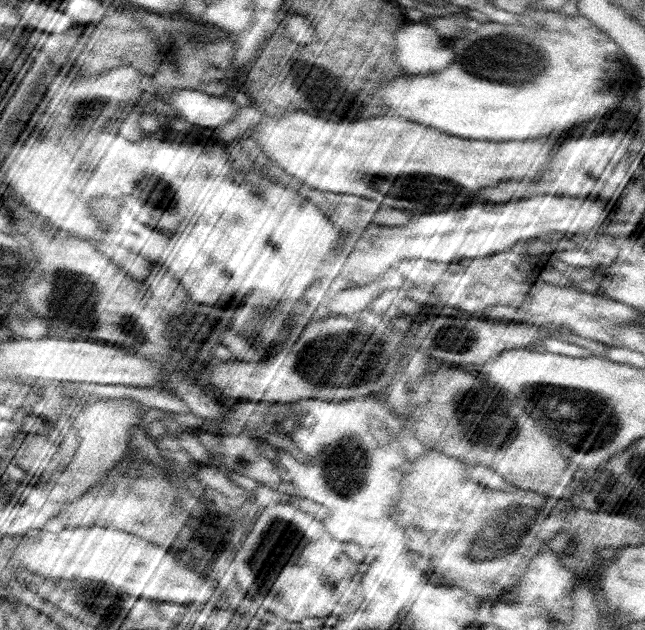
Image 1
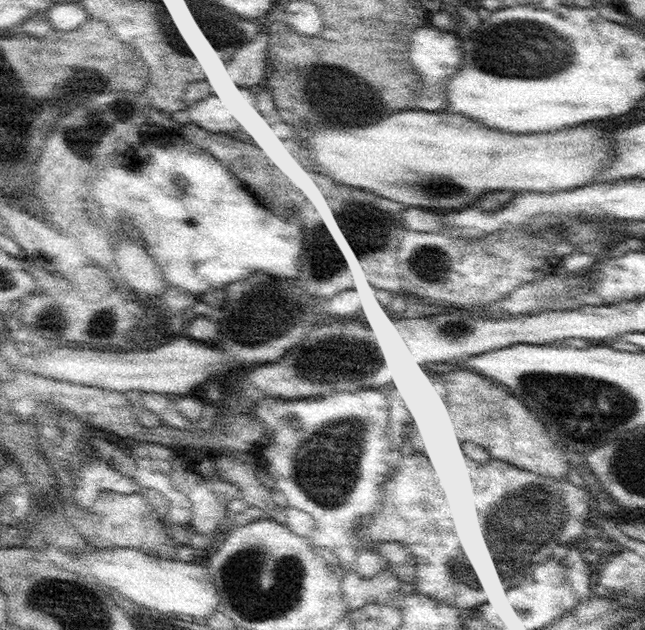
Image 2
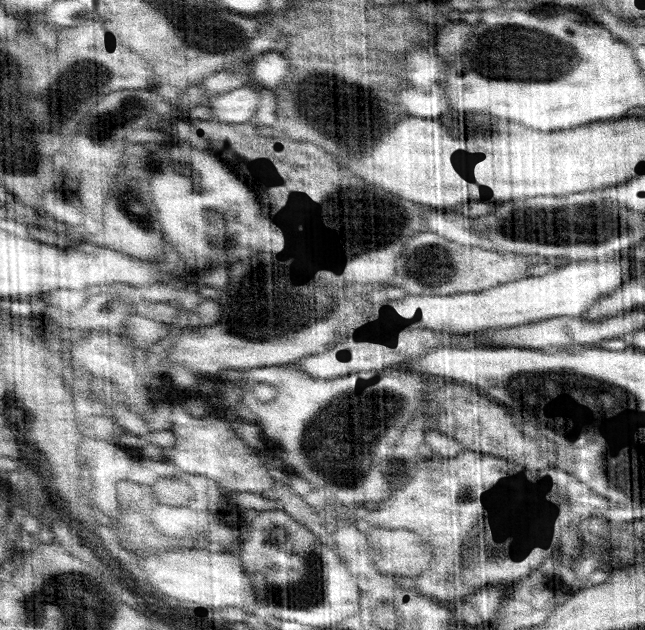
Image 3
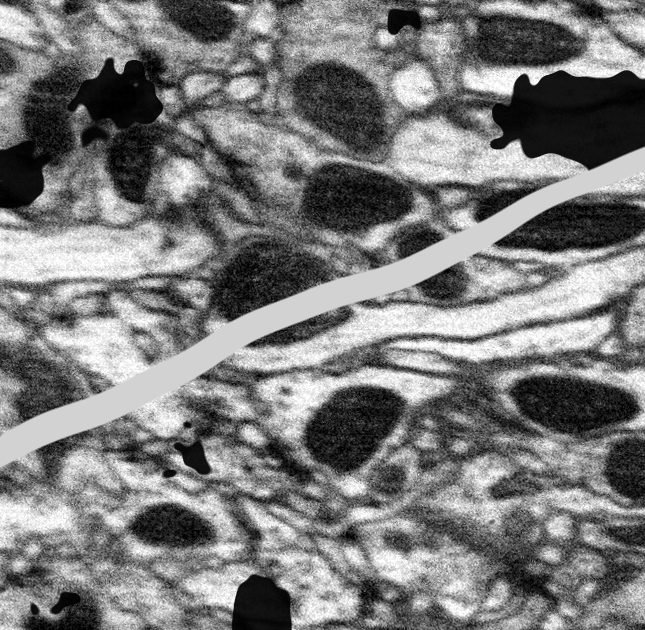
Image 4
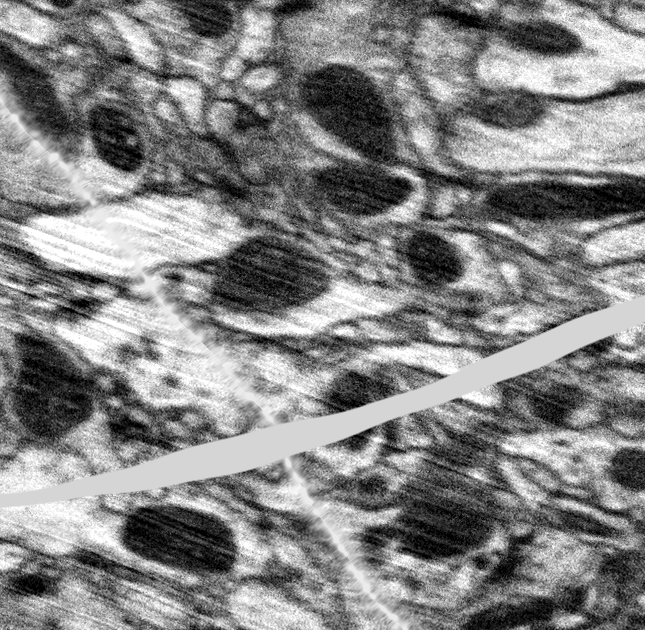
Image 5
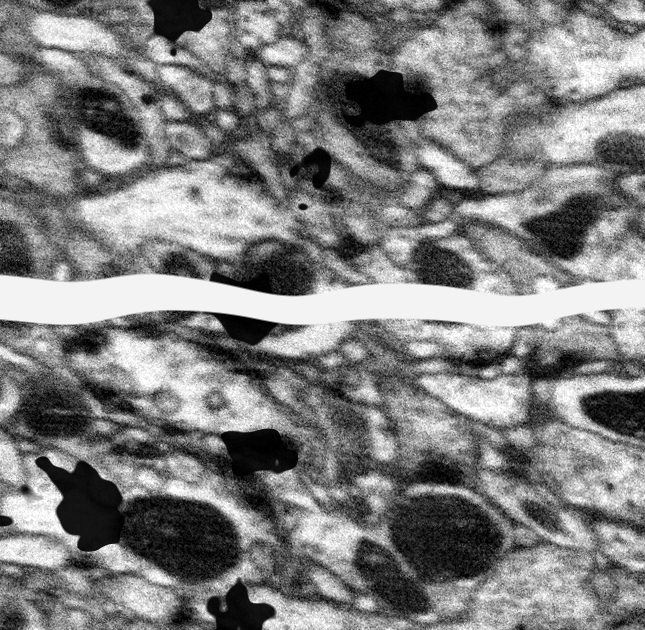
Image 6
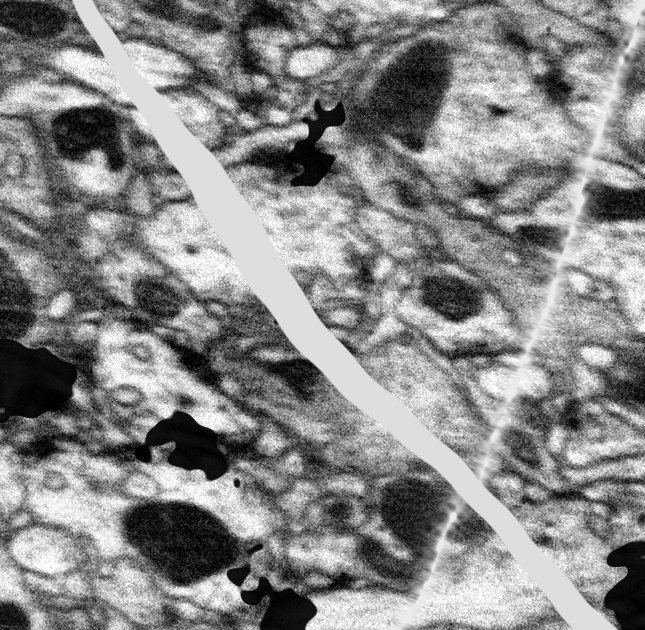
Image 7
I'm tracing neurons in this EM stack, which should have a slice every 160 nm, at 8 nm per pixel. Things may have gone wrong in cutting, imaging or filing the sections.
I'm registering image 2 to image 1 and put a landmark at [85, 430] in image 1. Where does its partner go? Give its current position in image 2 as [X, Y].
[68, 440]

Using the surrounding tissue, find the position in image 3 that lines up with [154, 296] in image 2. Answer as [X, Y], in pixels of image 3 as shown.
[167, 289]

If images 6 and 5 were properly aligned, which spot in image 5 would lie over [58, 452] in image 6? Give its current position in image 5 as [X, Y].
[58, 433]

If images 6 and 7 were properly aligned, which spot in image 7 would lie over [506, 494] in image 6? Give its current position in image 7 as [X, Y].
[517, 460]

